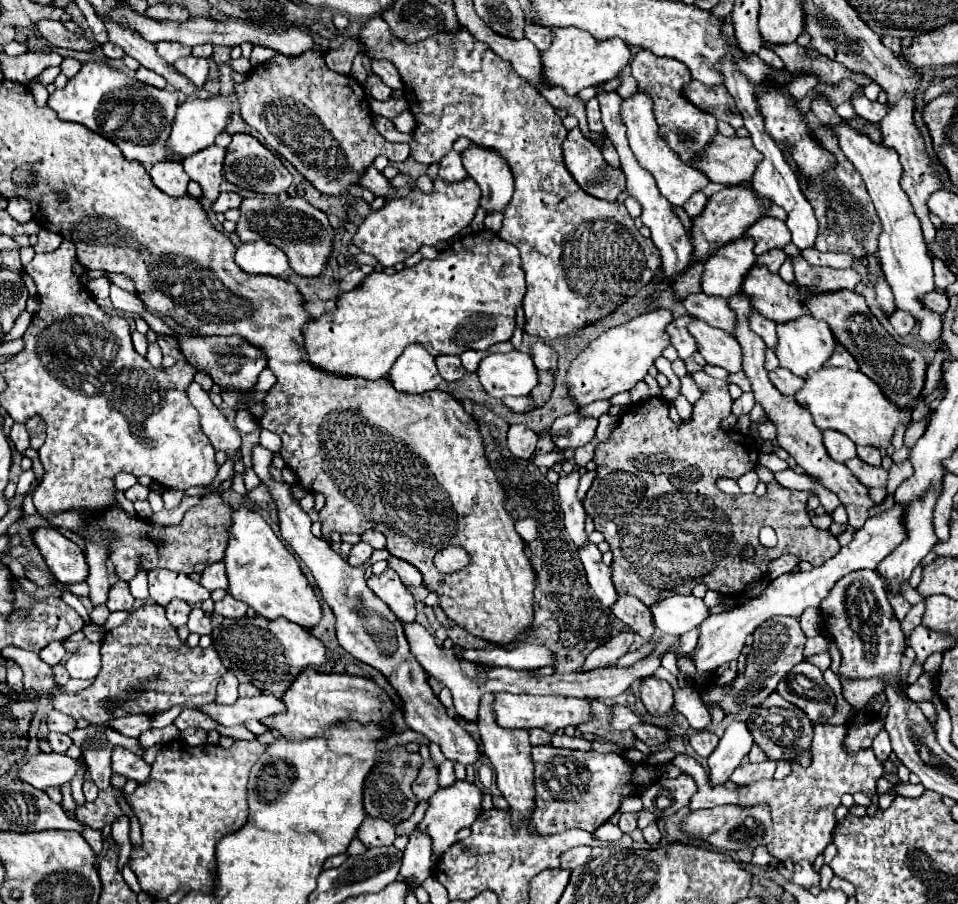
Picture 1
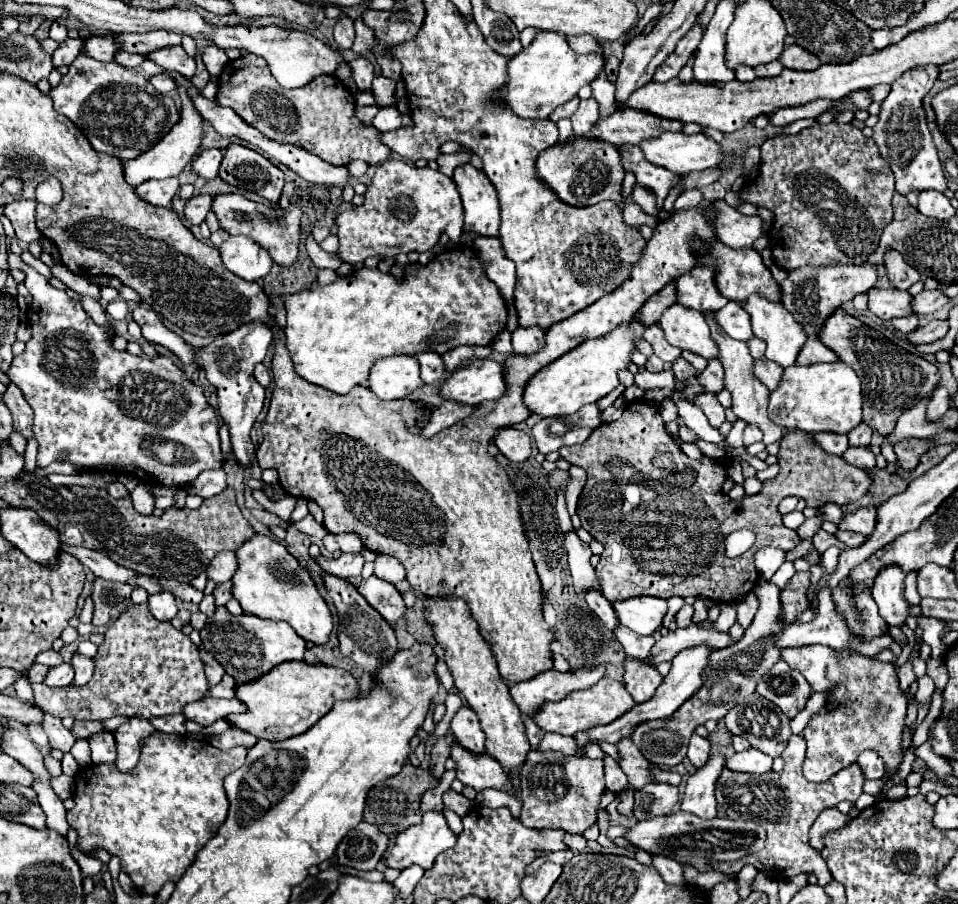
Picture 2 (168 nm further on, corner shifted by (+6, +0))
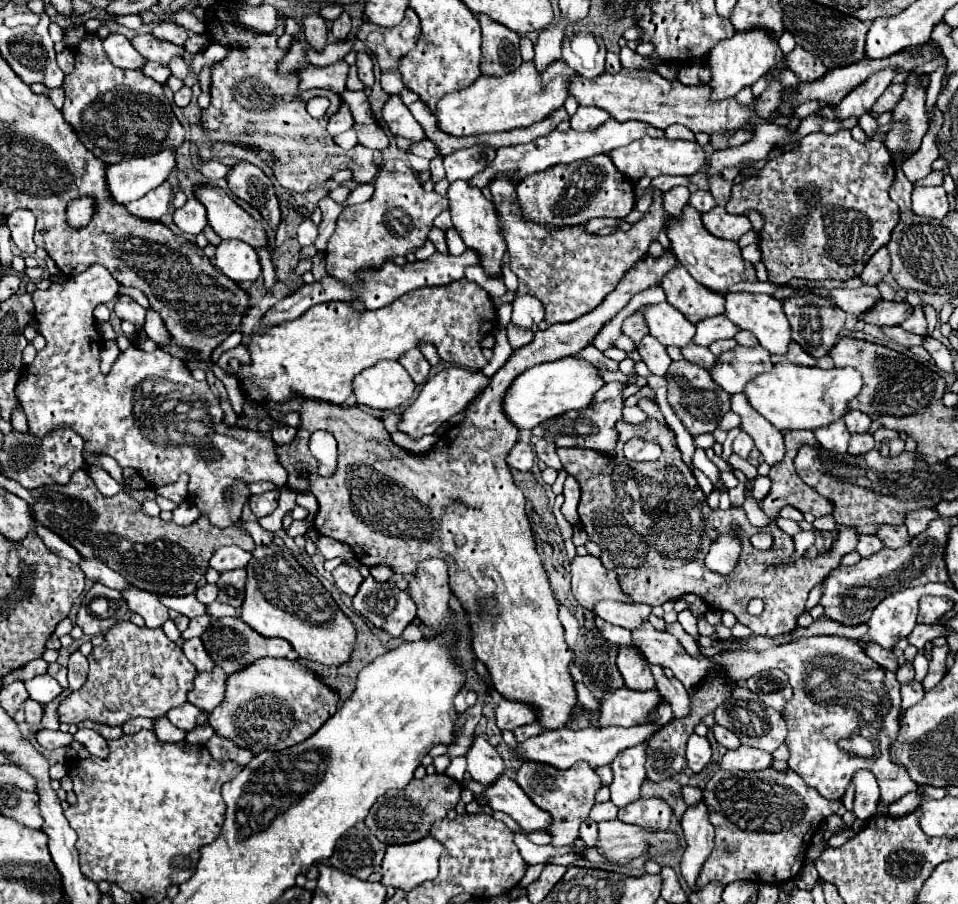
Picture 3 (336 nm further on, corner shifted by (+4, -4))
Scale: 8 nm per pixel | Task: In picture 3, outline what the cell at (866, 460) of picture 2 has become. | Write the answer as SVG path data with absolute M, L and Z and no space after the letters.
M855 434L849 442L849 454L851 456L863 456L867 452L871 452L875 448L875 442L873 442L873 436L871 434Z

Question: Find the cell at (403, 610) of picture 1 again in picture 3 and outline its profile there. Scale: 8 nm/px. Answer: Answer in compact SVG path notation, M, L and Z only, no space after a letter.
M373 576L365 578L359 586L359 592L353 596L353 608L391 636L401 636L405 626L415 618L411 596L389 582L381 584L373 580Z

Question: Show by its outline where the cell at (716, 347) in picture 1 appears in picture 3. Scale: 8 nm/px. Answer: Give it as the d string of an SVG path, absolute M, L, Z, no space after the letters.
M661 302L647 306L645 320L649 324L649 334L655 336L665 346L683 348L693 344L695 324L683 320L683 314L677 308L671 308L671 304Z

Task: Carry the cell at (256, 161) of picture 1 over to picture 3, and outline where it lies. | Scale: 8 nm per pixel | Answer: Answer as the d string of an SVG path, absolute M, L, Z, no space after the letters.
M239 162L231 168L227 184L237 198L243 198L251 206L255 206L273 228L279 226L281 210L273 188L273 180L261 168L251 162Z

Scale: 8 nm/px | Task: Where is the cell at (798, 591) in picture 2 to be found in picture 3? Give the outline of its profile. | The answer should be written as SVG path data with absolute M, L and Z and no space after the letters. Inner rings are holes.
M647 418L645 422L635 426L619 420L615 426L619 440L617 456L611 460L607 460L607 456L603 456L601 452L587 448L557 448L557 454L563 462L563 468L581 484L581 526L589 534L589 540L601 546L601 562L603 566L615 570L623 592L631 596L631 600L651 606L663 604L667 600L677 600L683 594L697 594L707 602L709 608L733 612L739 622L753 630L753 634L779 636L795 630L797 618L805 612L809 590L815 584L823 582L825 576L839 566L842 557L853 552L857 544L855 528L843 528L838 532L832 548L823 556L811 562L801 562L803 566L793 564L781 566L777 570L769 568L777 560L791 558L795 551L792 537L775 524L781 506L831 506L831 502L823 500L823 496L819 496L815 488L807 488L793 468L795 452L799 452L803 444L819 448L813 432L785 434L785 456L771 468L771 492L763 498L763 512L767 514L769 524L764 528L756 528L749 523L741 507L729 508L729 512L709 508L707 496L701 488L695 486L697 480L689 466L683 462L681 452L675 446L675 434L669 427L661 426L653 418ZM629 438L657 442L663 448L661 458L653 462L627 460L623 456L623 446ZM732 524L739 527L741 556L733 572L725 576L715 574L705 566L703 560L711 544L715 542L715 536L732 532ZM757 532L771 534L773 546L769 550L757 550L755 546L751 546L749 538ZM751 598L761 598L765 602L765 610L761 612L761 616L749 616L745 612Z

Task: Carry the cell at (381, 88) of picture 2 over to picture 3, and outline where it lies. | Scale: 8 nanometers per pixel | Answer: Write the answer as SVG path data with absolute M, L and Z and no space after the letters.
M391 94L387 98L387 102L383 104L383 120L393 134L411 138L415 142L425 138L423 128L419 126L419 122L413 118L409 108L401 102L401 98L397 94Z

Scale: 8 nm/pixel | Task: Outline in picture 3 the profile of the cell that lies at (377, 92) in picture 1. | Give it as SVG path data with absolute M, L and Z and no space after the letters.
M359 52L357 54L357 72L359 72L359 80L369 88L373 86L375 82L375 76L373 76L373 60L369 54L365 52Z

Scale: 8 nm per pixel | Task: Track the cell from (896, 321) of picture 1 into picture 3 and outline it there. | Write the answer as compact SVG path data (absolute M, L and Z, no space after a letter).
M915 306L915 312L911 314L911 318L907 318L901 326L913 334L927 334L927 320L923 314L923 306Z

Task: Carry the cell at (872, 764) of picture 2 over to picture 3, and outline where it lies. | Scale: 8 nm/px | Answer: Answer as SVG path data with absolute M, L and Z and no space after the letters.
M857 772L853 776L853 786L855 786L855 816L859 820L867 820L875 814L877 802L879 802L879 784L871 772Z

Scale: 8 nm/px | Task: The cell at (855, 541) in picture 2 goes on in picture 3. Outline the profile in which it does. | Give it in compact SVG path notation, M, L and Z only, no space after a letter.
M859 534L859 540L857 540L857 552L859 552L863 558L867 558L867 556L879 552L881 548L883 548L883 544L881 544L881 540L879 540L877 536Z

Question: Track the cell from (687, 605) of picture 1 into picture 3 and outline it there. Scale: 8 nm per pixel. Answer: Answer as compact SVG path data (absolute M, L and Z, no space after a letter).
M601 600L595 604L593 612L607 620L609 624L623 626L627 630L635 630L639 624L645 624L651 616L649 604L637 604L637 602L617 602L617 600Z

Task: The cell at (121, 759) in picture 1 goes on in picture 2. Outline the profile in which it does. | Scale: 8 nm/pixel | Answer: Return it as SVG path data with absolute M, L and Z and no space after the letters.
M101 732L93 734L87 738L91 744L91 760L93 764L109 764L117 758L117 744L111 732Z

